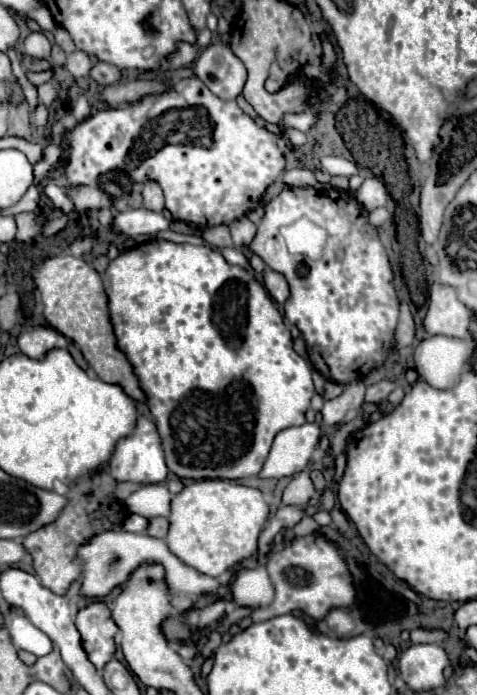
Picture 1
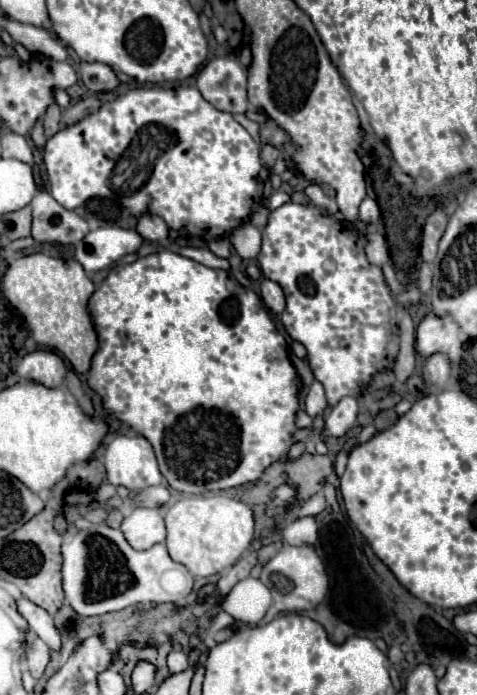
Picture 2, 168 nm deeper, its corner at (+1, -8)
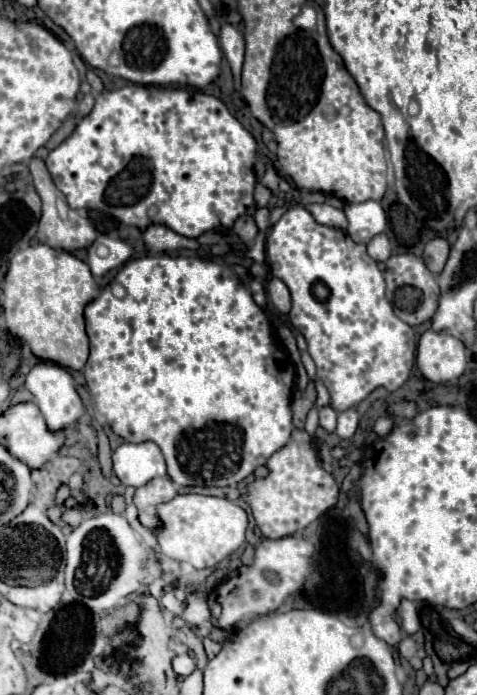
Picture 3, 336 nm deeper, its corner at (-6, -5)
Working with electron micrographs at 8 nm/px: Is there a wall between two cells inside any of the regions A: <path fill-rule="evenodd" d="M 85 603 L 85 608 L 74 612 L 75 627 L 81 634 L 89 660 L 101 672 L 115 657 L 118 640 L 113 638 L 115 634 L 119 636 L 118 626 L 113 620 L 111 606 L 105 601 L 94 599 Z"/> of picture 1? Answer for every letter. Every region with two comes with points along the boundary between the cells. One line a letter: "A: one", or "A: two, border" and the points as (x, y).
A: one

